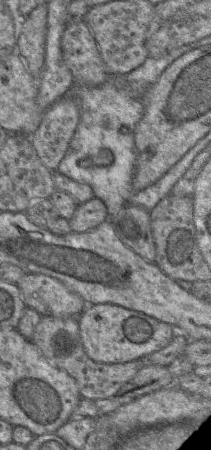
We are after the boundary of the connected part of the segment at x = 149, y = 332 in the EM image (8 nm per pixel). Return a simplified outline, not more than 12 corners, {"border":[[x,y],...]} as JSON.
{"border":[[114,304],[78,315],[86,354],[107,364],[146,359],[178,333]]}

